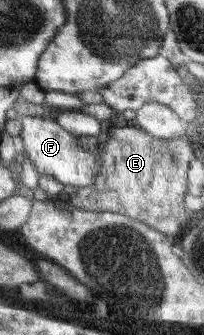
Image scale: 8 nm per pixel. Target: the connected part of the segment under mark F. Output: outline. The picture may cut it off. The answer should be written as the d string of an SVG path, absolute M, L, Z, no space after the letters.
M20 116L21 137L26 147L26 155L39 174L53 176L64 186L87 187L94 185L99 177L100 161L98 155L83 149L79 144L79 138L63 128L53 118Z

